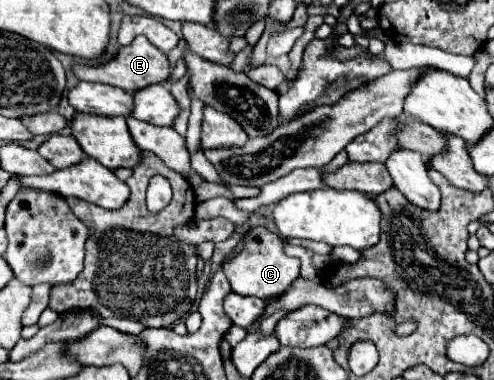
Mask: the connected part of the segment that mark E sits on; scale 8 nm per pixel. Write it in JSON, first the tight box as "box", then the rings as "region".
{"box":[74,37,172,93],"region":[[[138,37],[136,43],[128,45],[128,47],[122,47],[120,53],[106,65],[100,65],[100,67],[88,67],[88,65],[74,65],[76,69],[76,77],[80,81],[92,81],[92,83],[106,83],[106,85],[114,85],[114,87],[120,87],[128,93],[136,93],[144,87],[150,87],[150,85],[156,85],[156,83],[162,83],[170,77],[172,73],[172,67],[168,63],[168,57],[156,49],[152,43],[148,43],[144,37]]]}

